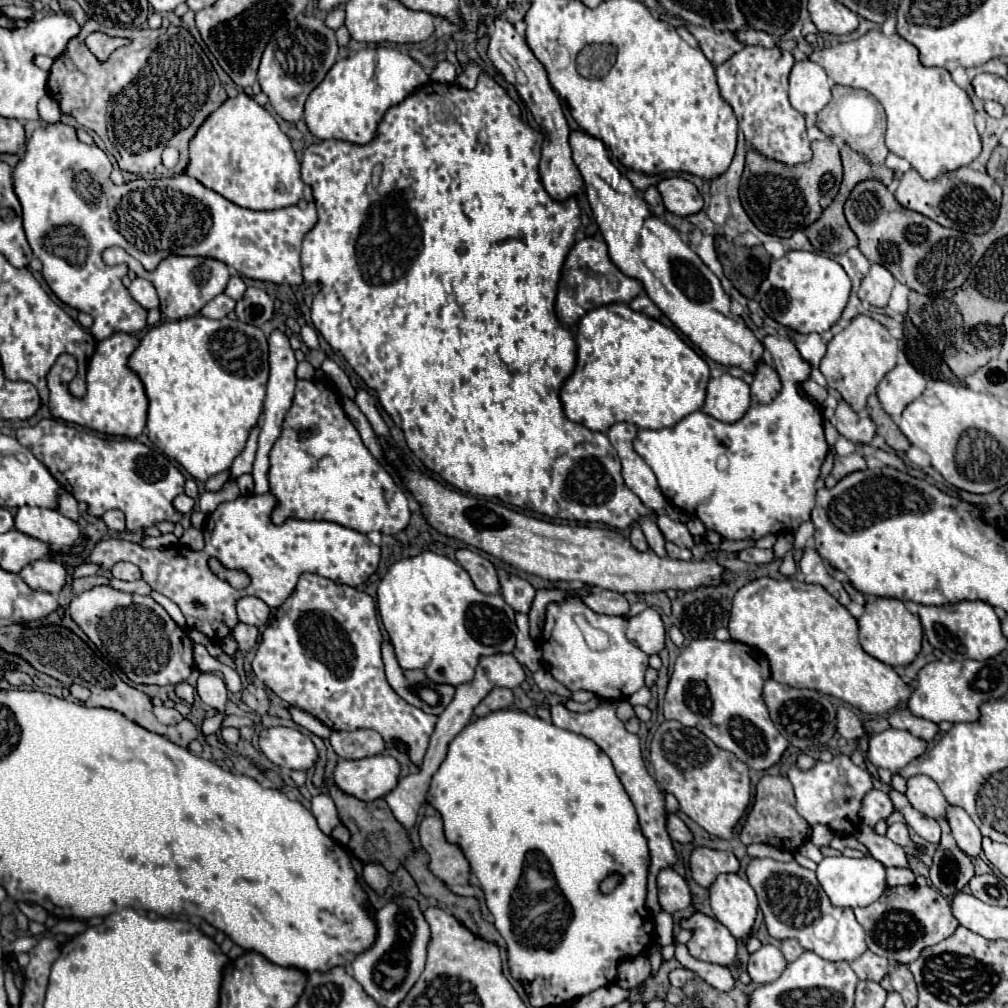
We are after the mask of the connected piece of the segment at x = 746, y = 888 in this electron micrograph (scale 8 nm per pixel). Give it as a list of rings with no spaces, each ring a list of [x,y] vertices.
[[[734,873],[718,875],[710,887],[710,905],[716,919],[736,937],[752,933],[758,915],[758,899],[748,881]]]

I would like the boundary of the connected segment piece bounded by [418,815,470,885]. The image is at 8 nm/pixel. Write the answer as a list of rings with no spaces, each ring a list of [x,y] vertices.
[[[440,815],[424,817],[418,827],[420,847],[430,855],[428,869],[448,885],[468,885],[470,865],[456,845],[444,839]]]

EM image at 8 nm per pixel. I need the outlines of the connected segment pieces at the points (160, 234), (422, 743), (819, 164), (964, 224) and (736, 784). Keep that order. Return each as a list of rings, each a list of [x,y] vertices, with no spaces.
[[[64,123],[38,127],[26,143],[24,159],[14,169],[14,189],[24,209],[24,231],[34,257],[38,257],[44,265],[42,275],[60,301],[94,317],[94,337],[98,341],[108,339],[108,335],[114,335],[116,331],[132,335],[146,329],[146,309],[142,309],[122,285],[126,267],[108,267],[102,261],[102,251],[114,245],[128,251],[146,269],[156,267],[170,255],[190,255],[218,259],[250,279],[272,281],[278,285],[302,283],[304,277],[300,265],[300,245],[304,235],[318,221],[314,203],[308,203],[304,207],[292,205],[276,211],[250,211],[230,203],[212,189],[206,189],[186,173],[158,181],[134,179],[122,187],[114,185],[108,175],[110,171],[106,153],[96,143],[86,145],[78,141],[74,127],[68,127]]]
[[[304,573],[294,593],[276,611],[274,621],[262,633],[262,643],[252,661],[252,669],[256,677],[280,699],[314,715],[326,727],[334,731],[374,729],[384,741],[404,741],[408,745],[410,759],[420,765],[428,749],[436,717],[412,707],[400,699],[392,687],[388,687],[388,681],[384,679],[384,663],[380,659],[380,643],[382,633],[376,619],[376,605],[368,593],[356,591],[348,585],[338,585],[314,573]]]
[[[830,139],[812,141],[812,151],[814,157],[808,163],[794,167],[766,159],[756,151],[748,151],[740,183],[740,199],[744,211],[762,233],[788,239],[794,231],[802,231],[812,225],[838,195],[842,183],[842,163],[836,143]]]
[[[960,167],[940,177],[942,179],[926,181],[914,169],[910,169],[908,173],[902,175],[894,195],[902,207],[922,213],[924,217],[936,221],[942,227],[960,229],[964,233],[974,233],[974,235],[990,231],[994,221],[998,219],[998,209],[1002,201],[1000,185],[988,173],[980,173],[970,167]]]
[[[664,721],[650,743],[650,759],[654,765],[654,779],[666,793],[672,793],[680,809],[696,821],[710,835],[730,839],[732,829],[750,803],[748,767],[732,753],[716,747],[698,729],[680,725],[678,721]]]

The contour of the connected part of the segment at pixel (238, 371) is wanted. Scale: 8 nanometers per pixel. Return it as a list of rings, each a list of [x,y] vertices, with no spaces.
[[[202,315],[160,323],[150,327],[142,337],[140,347],[132,353],[128,367],[138,373],[146,387],[148,407],[148,439],[166,455],[174,457],[194,479],[208,481],[210,477],[230,469],[232,461],[244,451],[248,431],[258,425],[268,383],[268,343],[260,327],[224,319],[206,319]]]

